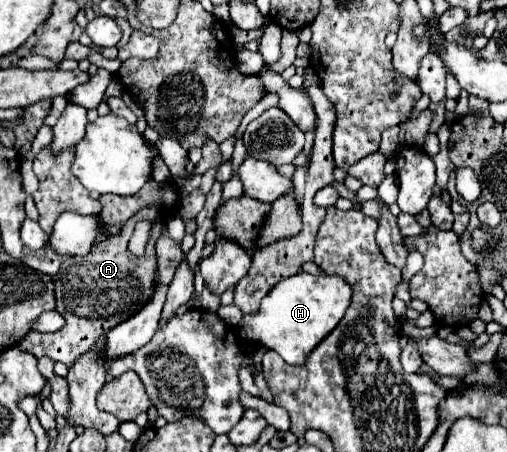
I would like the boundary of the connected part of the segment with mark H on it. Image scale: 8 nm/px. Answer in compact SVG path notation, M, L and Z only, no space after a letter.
M296 274L278 282L262 300L258 314L244 316L238 324L242 338L250 338L278 352L288 364L302 366L310 352L338 326L352 298L352 288L340 276Z

